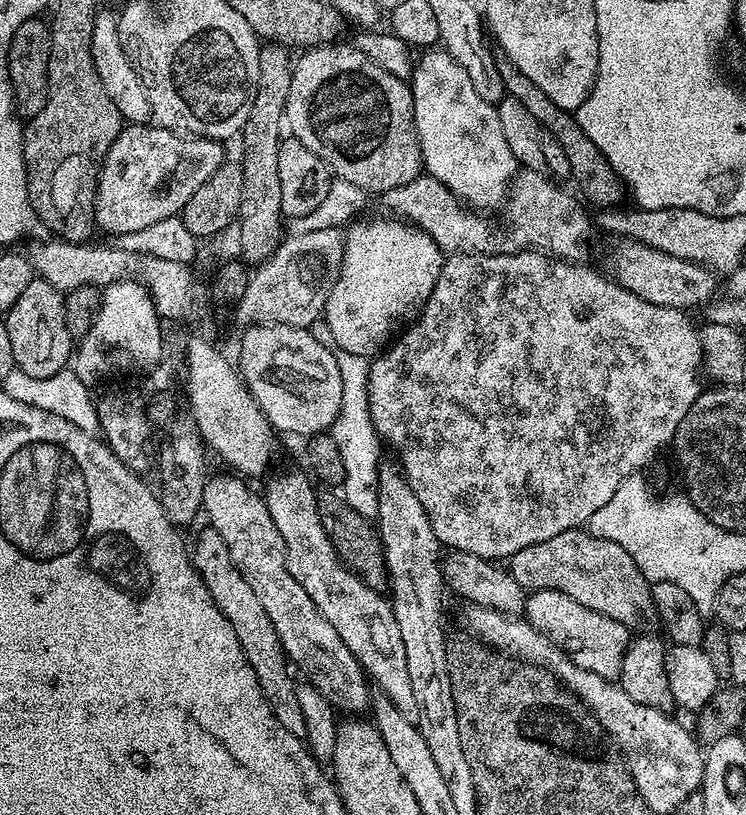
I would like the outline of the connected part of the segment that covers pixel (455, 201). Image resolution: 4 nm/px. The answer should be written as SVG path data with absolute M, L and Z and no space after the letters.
M521 167L511 182L510 195L506 200L508 224L512 227L508 240L494 225L475 216L472 213L475 211L465 207L450 189L438 182L438 178L427 174L414 178L414 182L406 182L406 186L383 193L382 200L393 217L416 225L434 240L444 254L481 252L493 256L499 252L539 250L557 260L580 262L588 252L586 242L592 224L584 213L585 205L573 196L543 171Z

